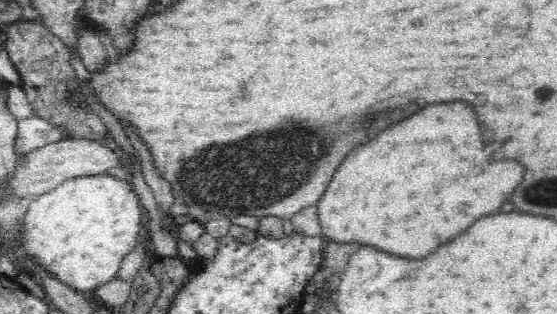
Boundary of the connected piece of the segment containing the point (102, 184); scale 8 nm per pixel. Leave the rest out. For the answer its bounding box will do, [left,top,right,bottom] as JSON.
[18,173,143,295]

